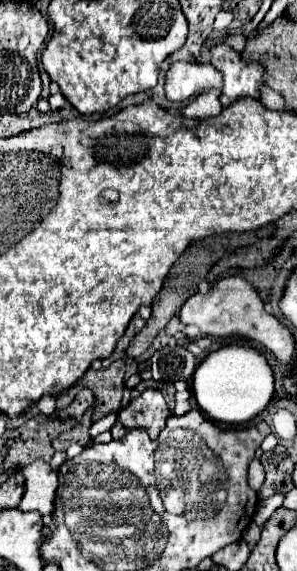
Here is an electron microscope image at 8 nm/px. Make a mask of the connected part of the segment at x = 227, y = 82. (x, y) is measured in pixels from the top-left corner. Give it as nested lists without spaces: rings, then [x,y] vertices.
[[[224,43],[214,45],[210,53],[210,65],[214,65],[222,73],[222,107],[228,107],[240,97],[260,99],[260,89],[266,85],[266,69],[260,63],[246,63],[240,53],[236,53],[232,47]]]

